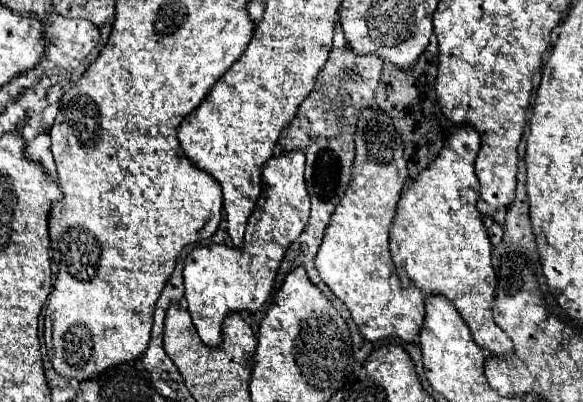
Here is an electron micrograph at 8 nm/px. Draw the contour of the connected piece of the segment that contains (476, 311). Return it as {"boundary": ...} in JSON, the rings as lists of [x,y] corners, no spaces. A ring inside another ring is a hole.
{"boundary":[[[459,127],[459,129],[453,129],[453,131],[449,133],[447,143],[443,145],[443,153],[439,153],[439,157],[435,159],[435,163],[433,163],[431,167],[427,167],[415,181],[411,181],[411,183],[409,183],[409,189],[405,189],[405,191],[401,193],[401,199],[399,199],[399,205],[397,205],[397,215],[395,215],[393,227],[391,227],[391,245],[389,245],[389,247],[391,247],[393,263],[395,263],[395,267],[397,267],[397,275],[401,277],[401,281],[403,281],[405,285],[407,285],[407,283],[409,283],[409,285],[415,285],[415,287],[419,287],[425,295],[443,295],[445,299],[449,299],[449,301],[455,305],[455,309],[459,311],[459,315],[463,317],[463,321],[467,323],[473,341],[475,341],[487,355],[491,355],[491,357],[501,357],[501,353],[505,353],[505,351],[511,349],[511,339],[495,325],[495,321],[493,321],[493,311],[491,311],[493,299],[495,299],[495,289],[497,289],[497,275],[495,275],[495,269],[493,269],[493,265],[491,265],[491,241],[489,241],[489,235],[487,235],[487,231],[485,231],[485,227],[483,227],[483,219],[481,219],[481,215],[479,215],[477,209],[475,209],[477,197],[479,197],[479,179],[477,179],[477,175],[475,175],[475,155],[477,155],[477,153],[479,153],[479,133],[477,133],[473,127]]]}

